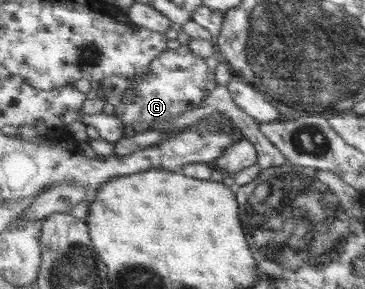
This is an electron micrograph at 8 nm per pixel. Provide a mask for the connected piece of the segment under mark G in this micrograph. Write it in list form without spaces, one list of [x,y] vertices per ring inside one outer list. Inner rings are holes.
[[[189,44],[178,49],[165,50],[154,60],[150,73],[134,84],[134,103],[124,103],[124,96],[132,88],[132,82],[128,78],[115,75],[100,83],[106,99],[114,107],[114,116],[119,118],[124,126],[130,126],[137,133],[153,128],[168,129],[181,114],[198,109],[207,93],[216,86],[214,69],[209,68],[207,62],[190,49]]]

